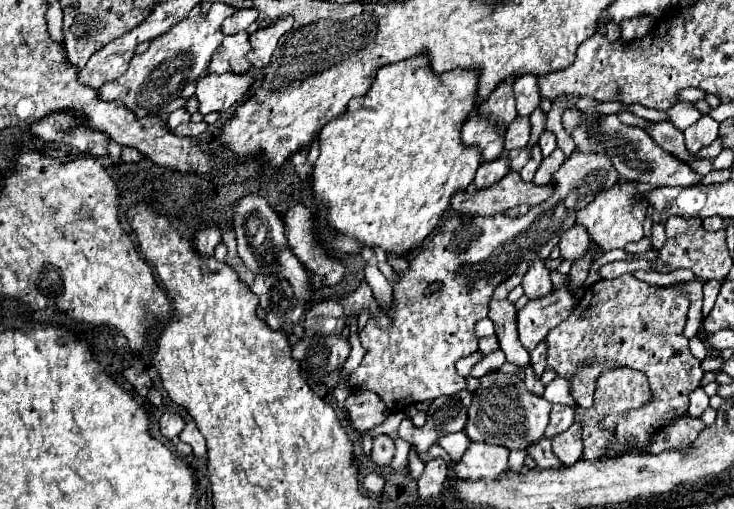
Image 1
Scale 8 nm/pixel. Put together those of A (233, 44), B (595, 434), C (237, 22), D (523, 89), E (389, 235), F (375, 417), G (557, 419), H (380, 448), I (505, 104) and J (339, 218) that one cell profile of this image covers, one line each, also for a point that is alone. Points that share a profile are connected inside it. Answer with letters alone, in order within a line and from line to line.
A
B
C
D
E J
F
G
H
I

